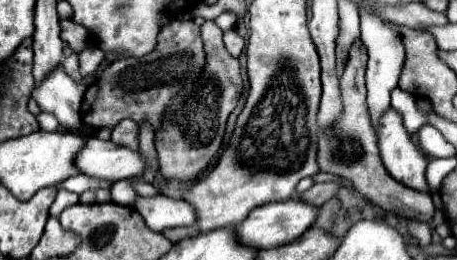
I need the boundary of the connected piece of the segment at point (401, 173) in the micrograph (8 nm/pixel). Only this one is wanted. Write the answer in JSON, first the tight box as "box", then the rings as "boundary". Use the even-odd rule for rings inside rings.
{"box":[377,108,431,192],"boundary":[[[389,108],[381,118],[377,126],[377,140],[379,140],[379,152],[381,160],[387,168],[387,172],[401,184],[419,190],[419,192],[431,192],[425,168],[427,168],[427,156],[413,144],[411,134],[405,130],[401,122],[401,114],[393,108]]]}

